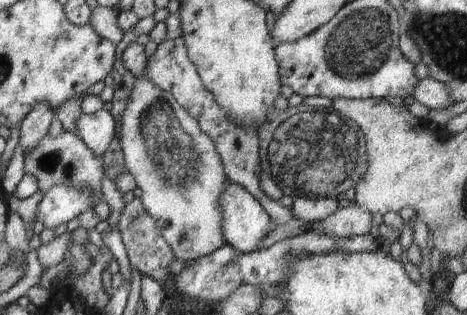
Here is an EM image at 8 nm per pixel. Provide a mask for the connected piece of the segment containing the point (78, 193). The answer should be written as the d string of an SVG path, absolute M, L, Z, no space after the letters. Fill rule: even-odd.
M62 184L52 186L38 204L35 219L46 229L54 230L90 209L92 196L89 188L69 188Z

